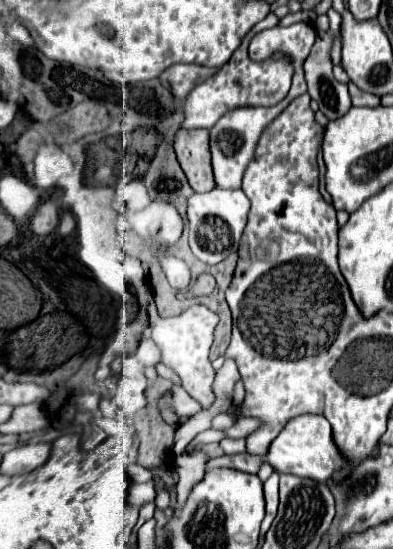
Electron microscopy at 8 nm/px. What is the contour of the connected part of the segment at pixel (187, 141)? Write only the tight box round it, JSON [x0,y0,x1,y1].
[173,129,215,193]

